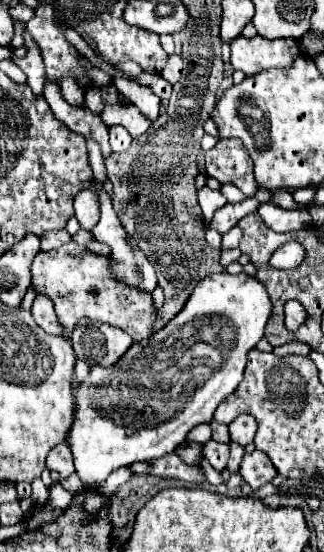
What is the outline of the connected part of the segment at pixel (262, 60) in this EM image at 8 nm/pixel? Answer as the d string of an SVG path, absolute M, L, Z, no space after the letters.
M261 36L255 38L235 38L231 42L231 66L243 70L245 74L257 74L269 68L285 68L301 54L299 42L293 38L267 40Z

